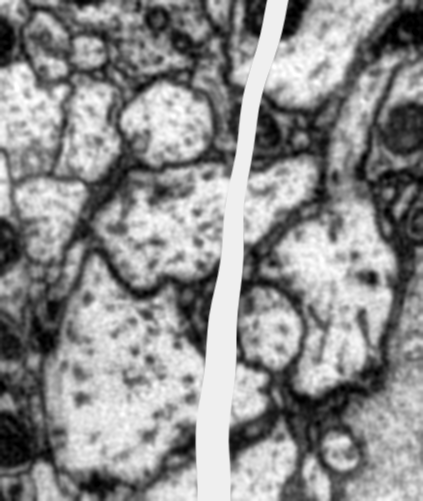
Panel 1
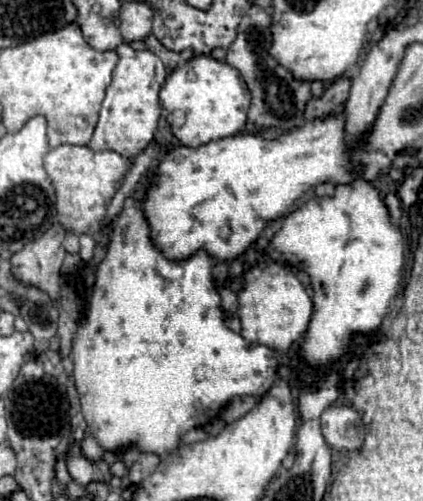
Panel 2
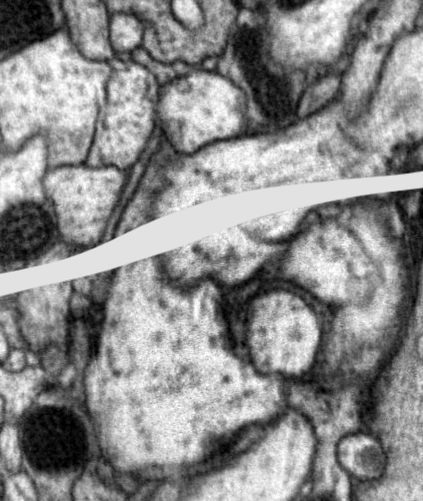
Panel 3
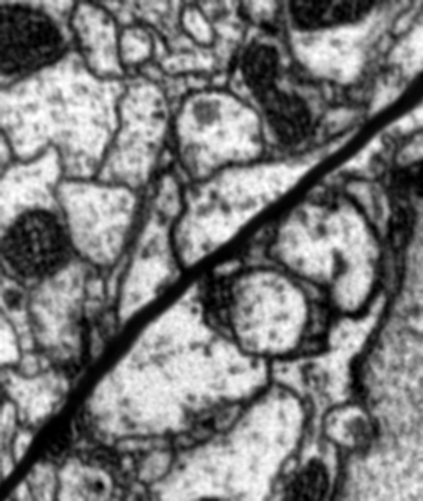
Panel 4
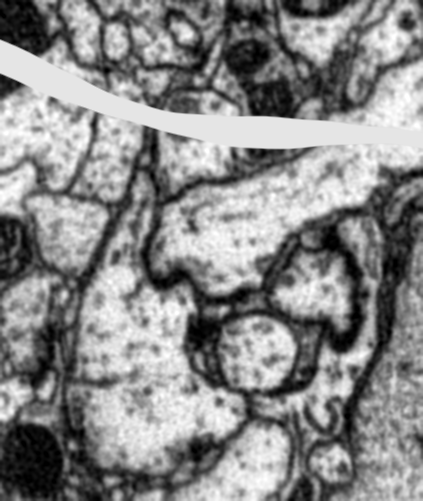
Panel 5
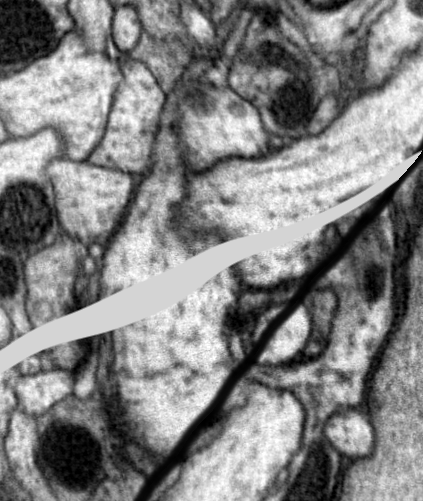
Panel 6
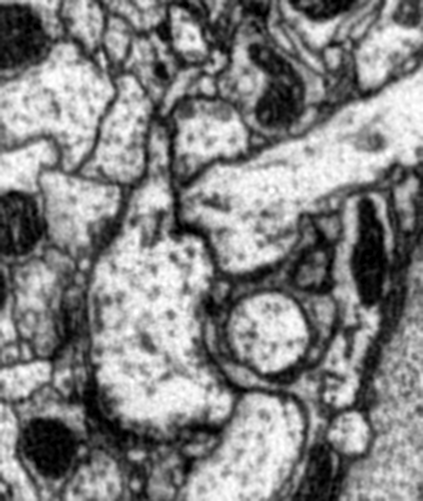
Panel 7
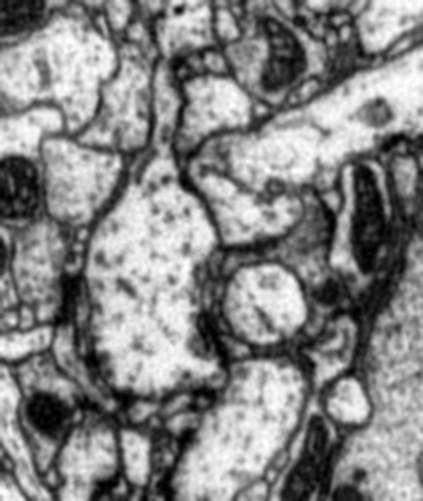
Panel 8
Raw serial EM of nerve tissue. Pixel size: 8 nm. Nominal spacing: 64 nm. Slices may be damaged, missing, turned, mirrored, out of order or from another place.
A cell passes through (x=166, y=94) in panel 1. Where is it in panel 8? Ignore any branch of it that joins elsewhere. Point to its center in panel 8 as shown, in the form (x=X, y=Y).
(x=213, y=103)

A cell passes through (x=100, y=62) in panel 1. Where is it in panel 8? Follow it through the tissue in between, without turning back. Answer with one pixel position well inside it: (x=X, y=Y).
(x=120, y=8)

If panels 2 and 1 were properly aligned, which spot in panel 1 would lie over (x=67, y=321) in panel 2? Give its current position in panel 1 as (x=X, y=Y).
(x=34, y=351)

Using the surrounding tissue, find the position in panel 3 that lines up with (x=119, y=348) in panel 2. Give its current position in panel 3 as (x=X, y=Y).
(x=131, y=381)

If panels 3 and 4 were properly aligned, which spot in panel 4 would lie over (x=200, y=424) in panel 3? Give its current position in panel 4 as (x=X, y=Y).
(x=182, y=397)

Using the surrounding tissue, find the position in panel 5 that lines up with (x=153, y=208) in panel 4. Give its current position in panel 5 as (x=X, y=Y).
(x=123, y=223)

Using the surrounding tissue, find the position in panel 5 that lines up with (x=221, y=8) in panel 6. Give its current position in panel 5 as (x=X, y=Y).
(x=209, y=13)

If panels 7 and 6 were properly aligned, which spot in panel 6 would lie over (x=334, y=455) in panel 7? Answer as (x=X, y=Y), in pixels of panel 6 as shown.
(x=335, y=451)

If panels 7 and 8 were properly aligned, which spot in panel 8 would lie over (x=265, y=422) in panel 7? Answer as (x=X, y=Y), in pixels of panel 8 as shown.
(x=263, y=392)

